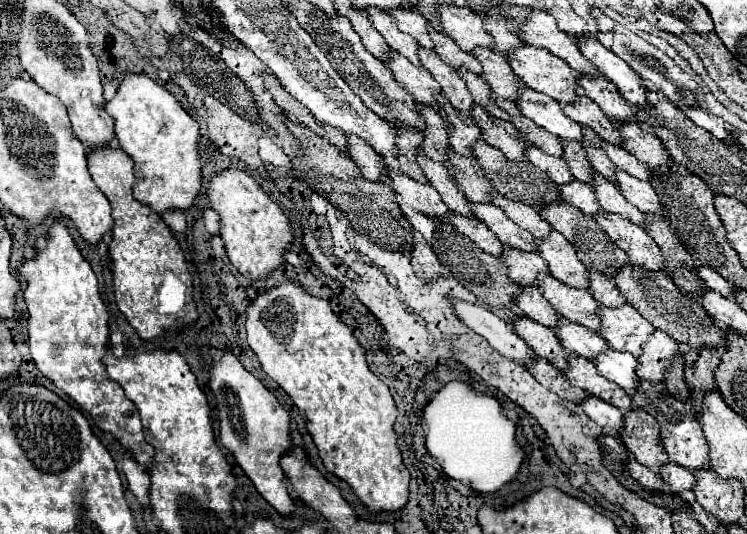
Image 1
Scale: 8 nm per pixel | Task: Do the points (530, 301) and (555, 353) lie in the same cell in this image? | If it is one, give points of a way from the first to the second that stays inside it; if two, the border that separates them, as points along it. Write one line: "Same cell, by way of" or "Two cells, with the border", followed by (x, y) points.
Two cells, with the border (524, 316), (533, 319), (534, 321), (537, 321), (538, 323), (540, 323), (540, 325), (545, 325), (546, 327), (553, 328)

